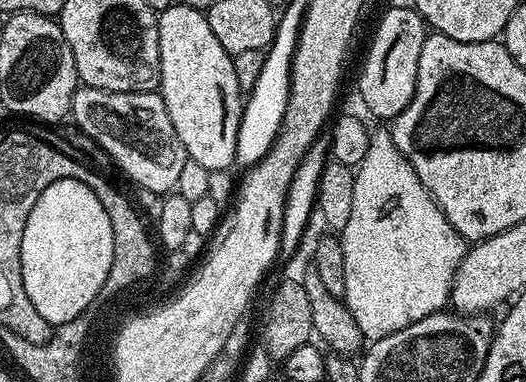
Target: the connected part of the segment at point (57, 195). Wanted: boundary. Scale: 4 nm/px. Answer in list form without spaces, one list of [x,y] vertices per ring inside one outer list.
[[[62,179],[54,182],[52,191],[42,192],[37,197],[22,233],[20,268],[26,297],[30,297],[30,305],[38,309],[45,324],[59,325],[70,322],[86,309],[108,276],[113,251],[110,217],[106,209],[102,209],[102,201],[98,201],[98,197],[94,197],[94,193],[86,185],[72,179]]]

